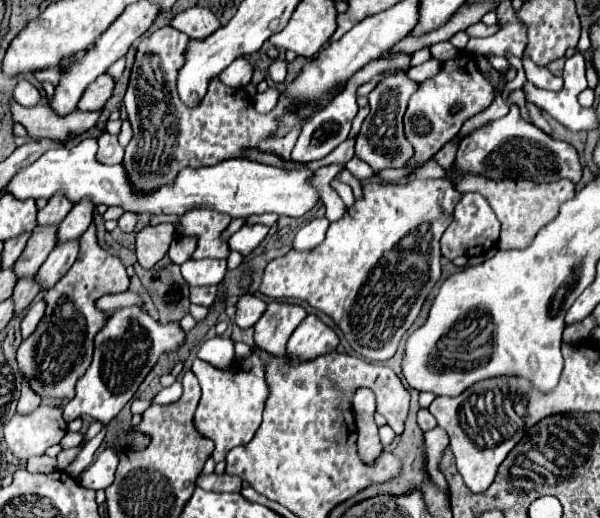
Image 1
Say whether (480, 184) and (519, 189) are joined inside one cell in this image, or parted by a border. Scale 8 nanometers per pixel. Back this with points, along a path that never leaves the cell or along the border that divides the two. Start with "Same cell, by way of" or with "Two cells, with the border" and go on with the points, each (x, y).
Same cell, by way of (499, 190)

